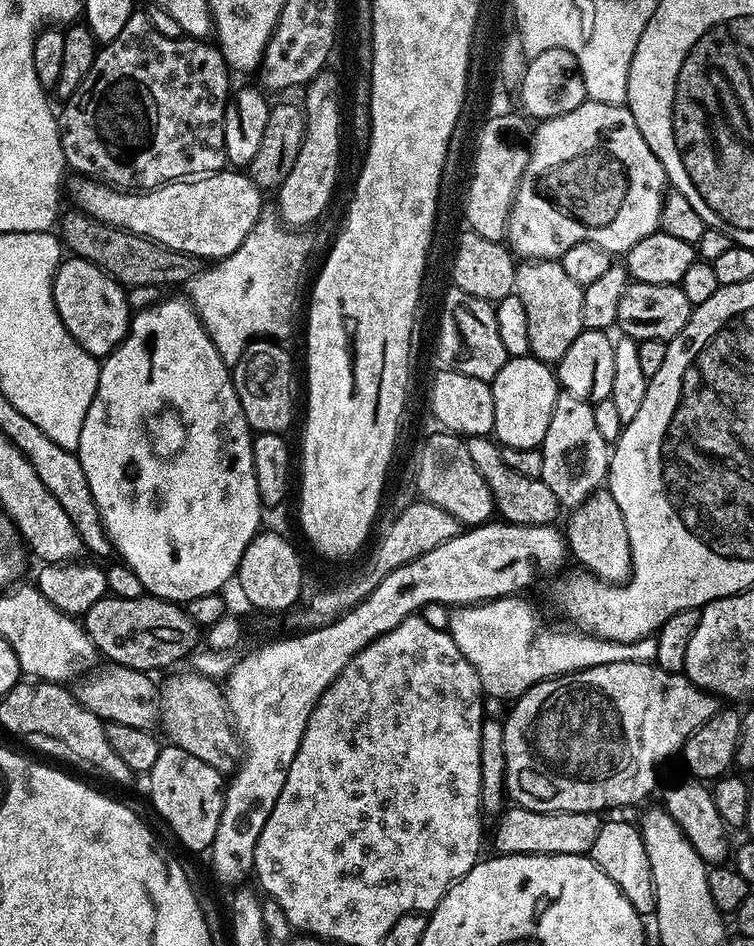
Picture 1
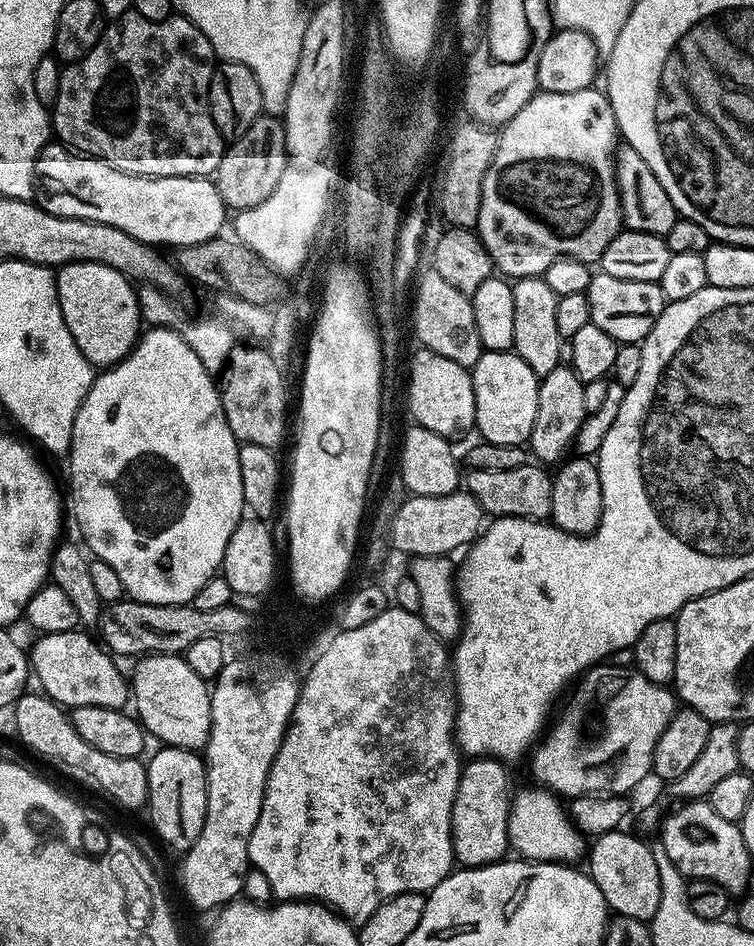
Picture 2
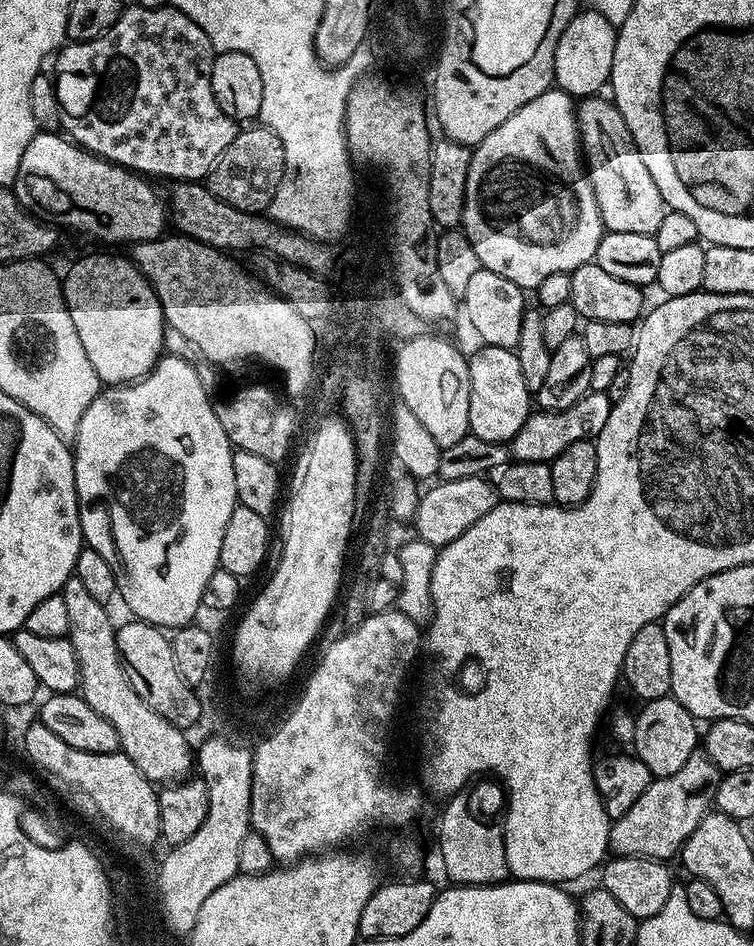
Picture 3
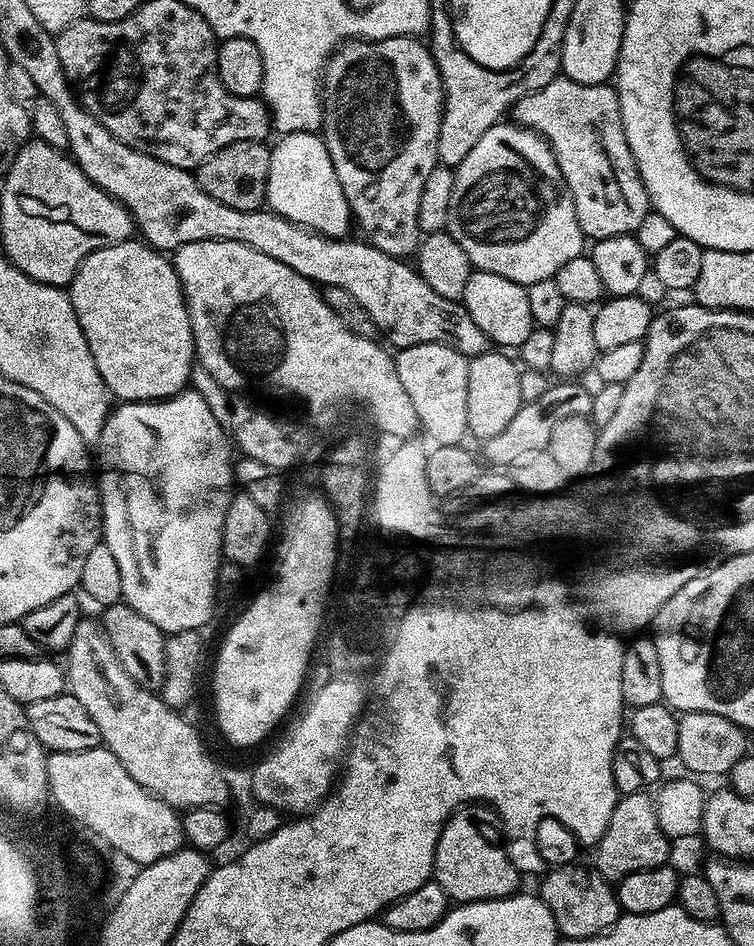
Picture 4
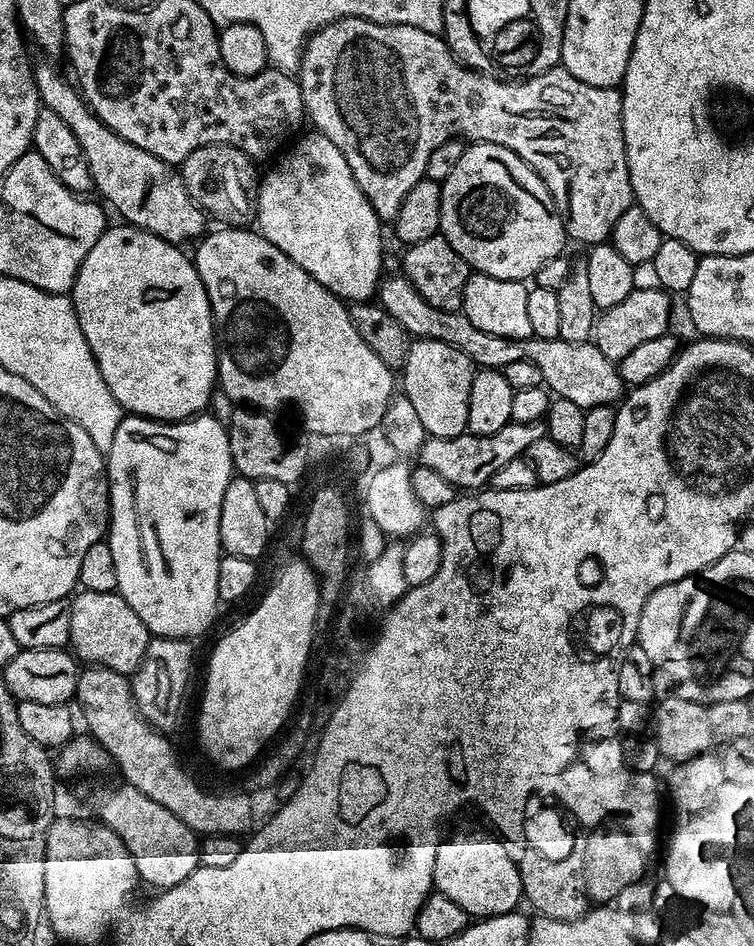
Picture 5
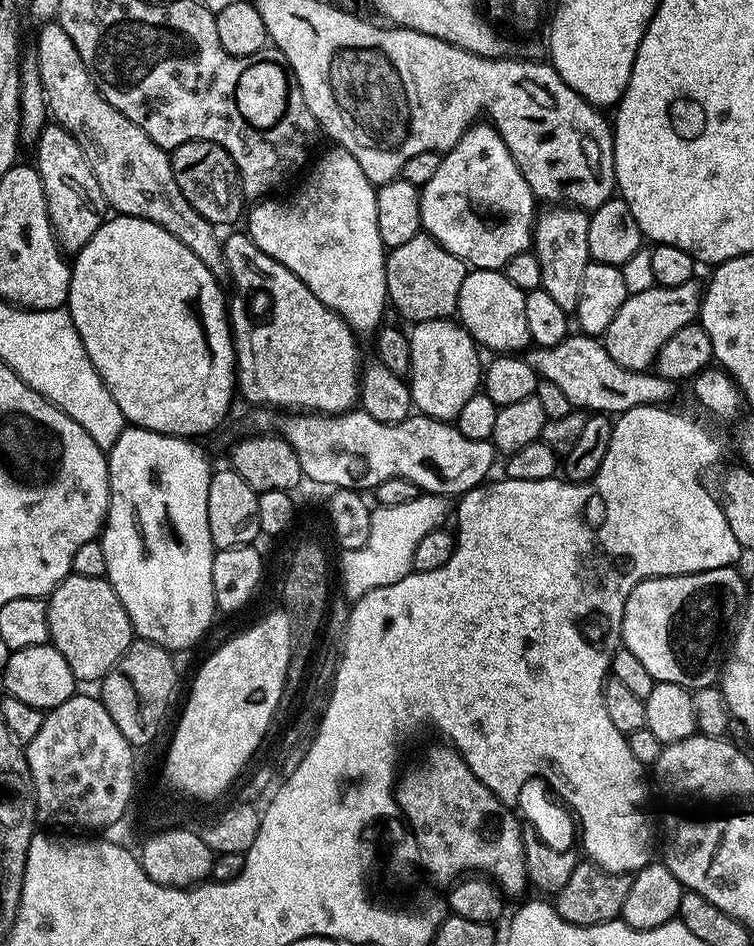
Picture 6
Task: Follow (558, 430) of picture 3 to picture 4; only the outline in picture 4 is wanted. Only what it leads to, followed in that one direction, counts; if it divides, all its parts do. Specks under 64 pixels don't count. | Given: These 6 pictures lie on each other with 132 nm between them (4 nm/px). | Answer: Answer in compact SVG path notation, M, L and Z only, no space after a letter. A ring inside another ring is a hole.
M562 380L549 385L546 393L535 402L523 403L513 421L507 424L506 430L494 434L494 438L483 441L482 456L485 461L489 460L491 467L496 470L507 470L519 455L527 451L537 451L547 448L551 431L558 422L568 416L588 416L593 406L593 393L580 382L574 380Z

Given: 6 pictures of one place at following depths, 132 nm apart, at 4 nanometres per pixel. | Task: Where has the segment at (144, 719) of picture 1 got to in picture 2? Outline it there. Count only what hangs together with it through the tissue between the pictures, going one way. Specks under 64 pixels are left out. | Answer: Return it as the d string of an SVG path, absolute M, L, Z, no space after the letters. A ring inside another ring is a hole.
M84 630L71 632L45 632L37 635L36 645L30 648L30 668L34 673L34 680L41 684L43 695L60 705L61 709L71 710L78 706L106 706L107 708L125 707L124 703L130 700L130 684L120 673L120 668L115 664L117 661L95 639L91 640Z

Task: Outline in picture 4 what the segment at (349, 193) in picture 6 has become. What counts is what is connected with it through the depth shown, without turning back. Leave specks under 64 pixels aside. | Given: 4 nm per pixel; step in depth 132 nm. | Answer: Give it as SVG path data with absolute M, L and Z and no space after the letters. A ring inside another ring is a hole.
M285 132L279 139L277 144L271 145L270 174L266 178L264 195L267 207L290 222L309 228L311 232L321 232L333 238L347 237L351 233L348 231L354 228L352 211L346 202L346 194L342 194L342 182L338 182L338 174L334 170L334 162L324 144L323 135L314 132Z

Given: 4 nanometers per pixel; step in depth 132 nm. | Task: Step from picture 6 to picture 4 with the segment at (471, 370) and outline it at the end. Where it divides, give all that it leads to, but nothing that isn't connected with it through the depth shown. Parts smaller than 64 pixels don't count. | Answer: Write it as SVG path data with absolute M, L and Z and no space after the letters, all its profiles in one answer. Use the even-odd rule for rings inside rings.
M419 344L399 349L394 359L398 370L398 382L402 382L410 402L414 402L414 414L418 414L420 423L419 431L425 432L423 435L429 441L432 439L433 445L459 445L468 436L466 382L469 357L458 354L458 350L450 346Z

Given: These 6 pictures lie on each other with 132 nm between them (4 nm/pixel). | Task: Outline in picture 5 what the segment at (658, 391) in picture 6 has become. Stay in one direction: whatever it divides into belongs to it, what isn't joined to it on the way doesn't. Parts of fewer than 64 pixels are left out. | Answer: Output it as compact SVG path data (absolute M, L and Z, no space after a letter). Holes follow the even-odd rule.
M403 274L385 275L381 279L378 285L378 303L386 310L386 314L390 314L390 318L394 318L394 322L398 322L408 331L409 337L446 342L462 350L462 354L466 354L466 358L470 358L477 369L502 370L510 366L510 362L534 362L534 366L542 370L543 385L553 397L561 396L586 410L619 401L625 391L626 385L620 377L617 365L610 358L606 358L606 354L602 354L602 350L598 350L594 342L583 344L533 335L526 340L515 340L498 338L498 334L486 334L486 330L478 330L478 326L474 326L474 322L470 322L470 318L466 318L463 311L451 312L430 306L430 302L426 302L426 298L422 298L422 294L414 290L408 277Z

